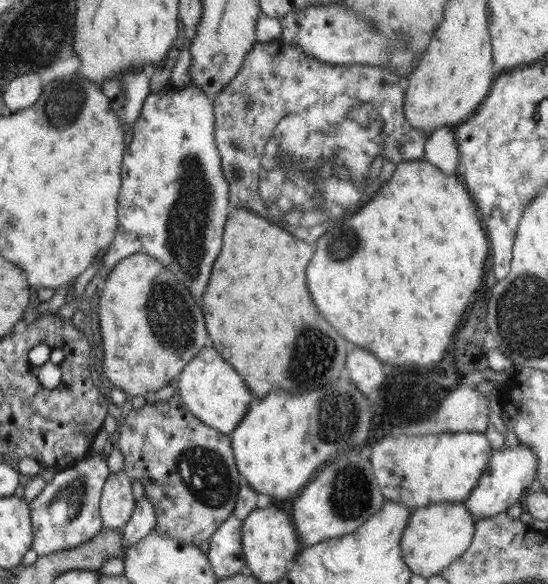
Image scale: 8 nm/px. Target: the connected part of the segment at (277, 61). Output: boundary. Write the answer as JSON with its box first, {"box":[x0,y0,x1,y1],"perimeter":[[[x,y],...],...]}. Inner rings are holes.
{"box":[212,40,429,244],"perimeter":[[[274,40],[272,42],[257,42],[246,54],[242,67],[234,76],[230,83],[226,84],[218,95],[212,98],[214,103],[214,136],[216,138],[216,147],[222,157],[222,171],[224,171],[226,182],[230,187],[230,204],[232,208],[244,207],[250,209],[258,215],[262,215],[271,223],[276,223],[282,229],[290,231],[295,237],[312,244],[316,242],[322,234],[330,231],[331,228],[338,223],[338,220],[346,219],[346,216],[354,214],[362,202],[366,202],[368,194],[378,186],[382,186],[384,182],[388,182],[396,165],[402,161],[420,161],[422,160],[428,141],[429,134],[423,134],[408,122],[404,114],[404,82],[398,78],[397,74],[393,74],[392,70],[383,69],[382,67],[374,67],[370,65],[333,65],[326,62],[320,62],[311,55],[306,55],[304,49],[300,45],[294,43],[283,42],[282,40]],[[316,96],[321,96],[312,107],[306,109],[302,113],[294,113],[298,110],[298,100],[314,100]]]}

